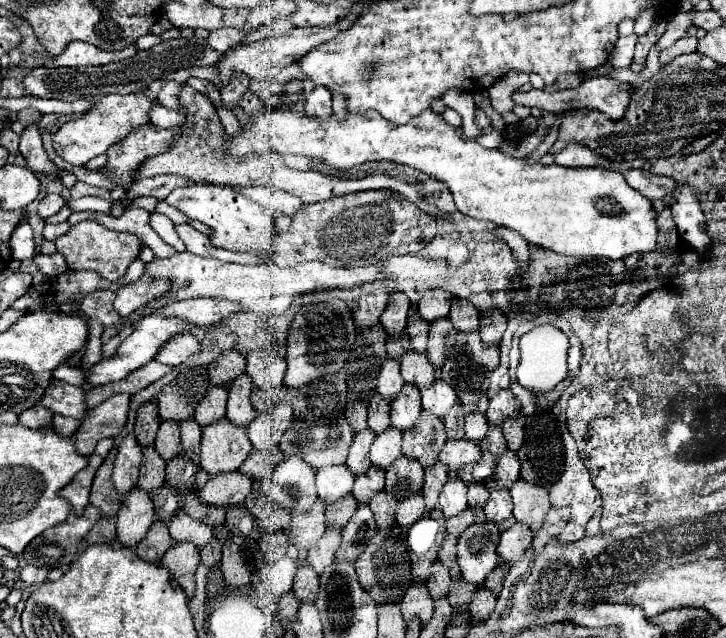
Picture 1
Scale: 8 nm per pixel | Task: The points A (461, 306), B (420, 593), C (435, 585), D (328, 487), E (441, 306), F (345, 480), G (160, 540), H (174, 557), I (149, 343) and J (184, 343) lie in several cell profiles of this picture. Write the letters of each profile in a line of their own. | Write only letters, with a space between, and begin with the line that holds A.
A
B
C
D F
E
G
H
I
J

